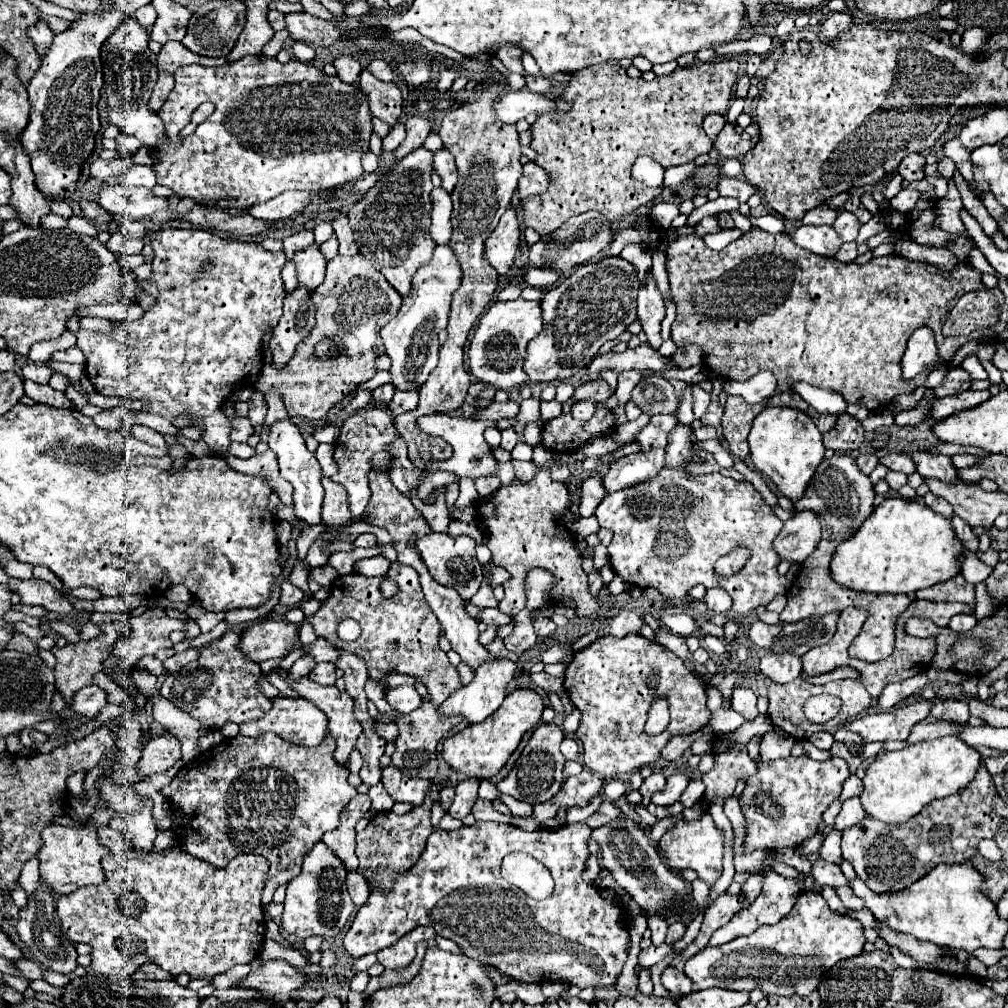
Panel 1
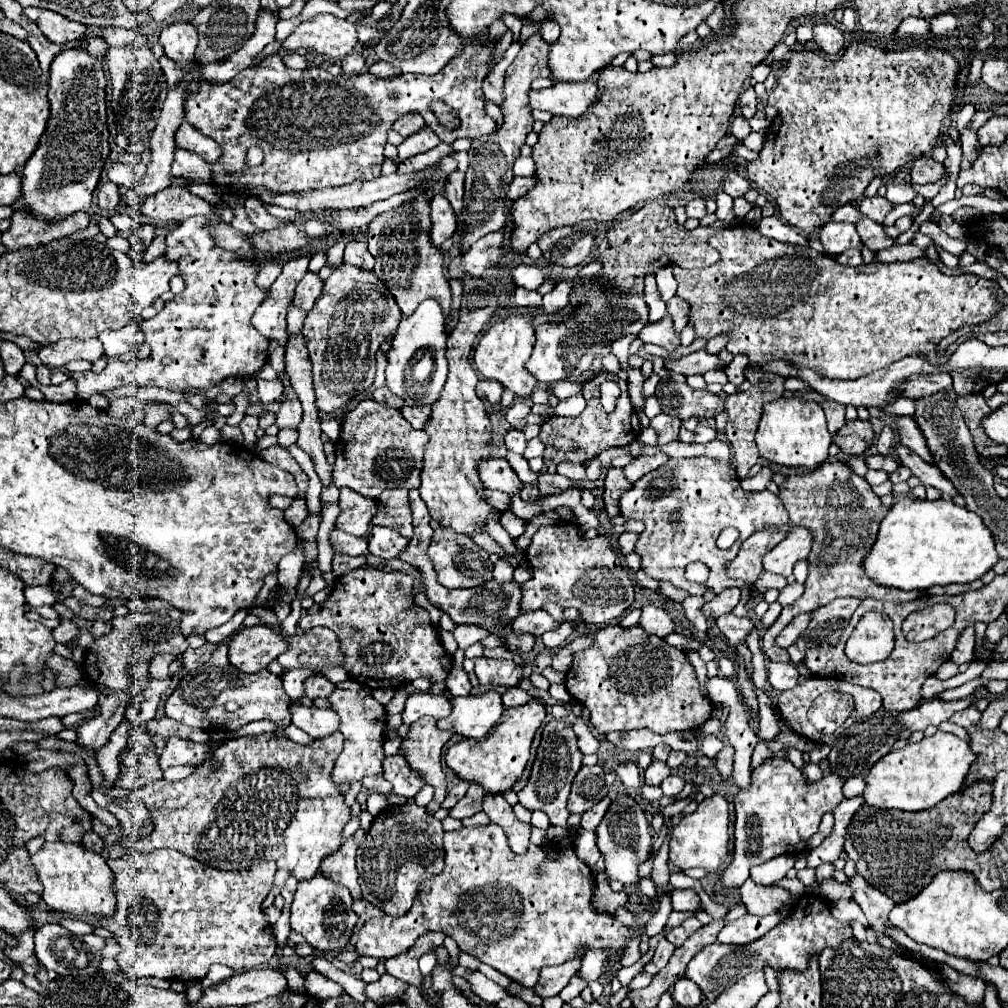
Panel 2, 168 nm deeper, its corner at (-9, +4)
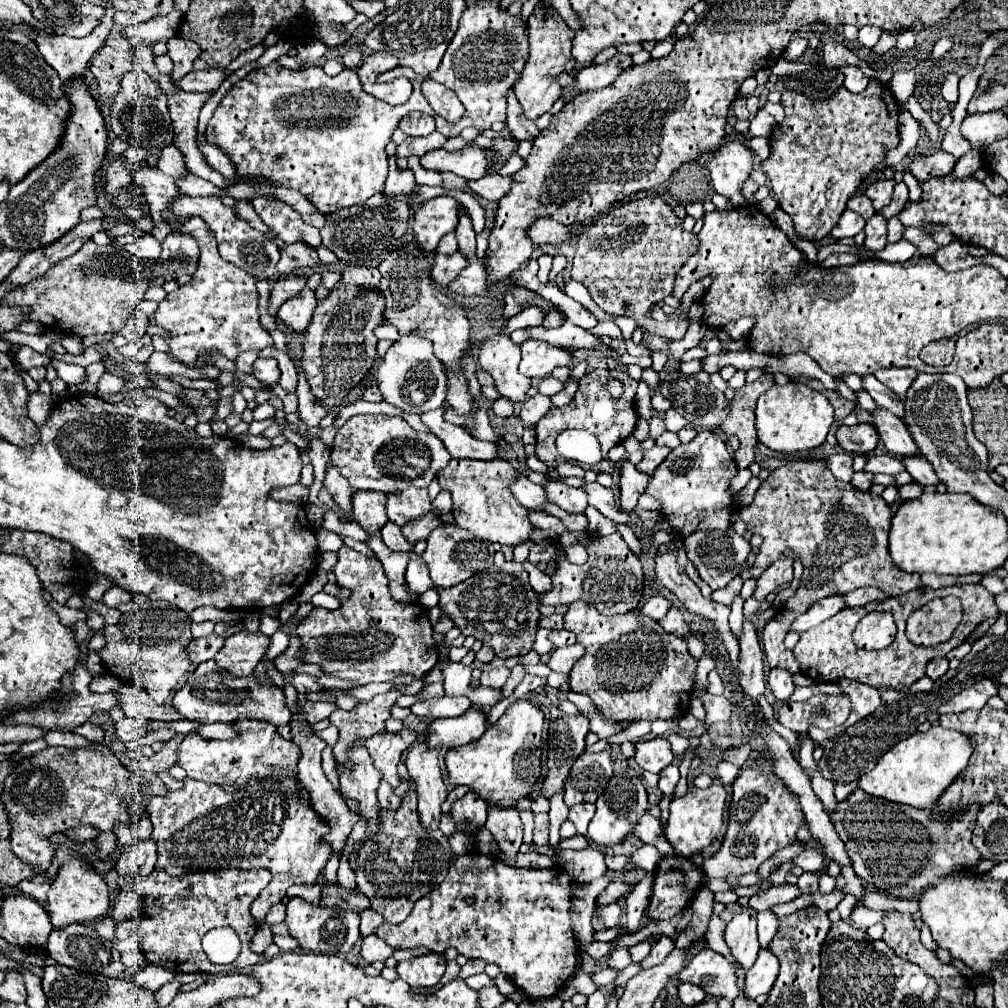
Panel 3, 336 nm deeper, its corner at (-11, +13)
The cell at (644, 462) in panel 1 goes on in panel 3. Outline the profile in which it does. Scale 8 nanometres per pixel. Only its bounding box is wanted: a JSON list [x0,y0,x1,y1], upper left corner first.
[636,445,670,475]

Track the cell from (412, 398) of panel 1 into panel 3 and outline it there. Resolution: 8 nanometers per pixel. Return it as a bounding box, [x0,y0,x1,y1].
[420,407,500,459]

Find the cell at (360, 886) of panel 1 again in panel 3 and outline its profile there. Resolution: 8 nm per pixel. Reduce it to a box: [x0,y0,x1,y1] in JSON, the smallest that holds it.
[360,907,382,937]

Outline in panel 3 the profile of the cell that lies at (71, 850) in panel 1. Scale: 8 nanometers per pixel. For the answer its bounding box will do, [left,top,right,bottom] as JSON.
[48,857,110,927]

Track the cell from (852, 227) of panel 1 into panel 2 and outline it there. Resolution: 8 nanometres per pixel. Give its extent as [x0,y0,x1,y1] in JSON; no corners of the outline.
[856,216,895,254]

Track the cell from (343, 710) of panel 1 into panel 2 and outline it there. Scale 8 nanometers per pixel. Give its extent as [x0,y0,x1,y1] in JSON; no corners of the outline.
[328,690,386,782]

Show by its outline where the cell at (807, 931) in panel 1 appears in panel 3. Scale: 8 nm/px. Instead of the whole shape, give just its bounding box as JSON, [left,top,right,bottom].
[678,947,738,999]

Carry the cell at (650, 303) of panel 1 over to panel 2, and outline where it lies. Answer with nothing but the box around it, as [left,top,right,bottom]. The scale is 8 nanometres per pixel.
[638,314,680,352]

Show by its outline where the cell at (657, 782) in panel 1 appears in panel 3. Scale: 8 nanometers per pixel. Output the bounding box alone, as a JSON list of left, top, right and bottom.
[636,737,674,773]

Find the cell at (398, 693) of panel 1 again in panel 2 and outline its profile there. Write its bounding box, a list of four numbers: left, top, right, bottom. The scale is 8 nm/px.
[402,694,450,724]

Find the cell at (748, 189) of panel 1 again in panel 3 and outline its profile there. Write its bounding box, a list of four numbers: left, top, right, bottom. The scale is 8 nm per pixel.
[708,141,754,207]

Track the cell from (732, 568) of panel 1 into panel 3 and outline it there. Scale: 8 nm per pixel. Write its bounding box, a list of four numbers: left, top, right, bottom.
[740,461,922,673]

